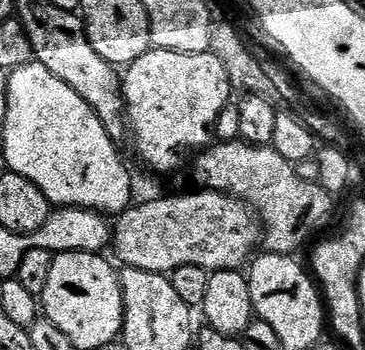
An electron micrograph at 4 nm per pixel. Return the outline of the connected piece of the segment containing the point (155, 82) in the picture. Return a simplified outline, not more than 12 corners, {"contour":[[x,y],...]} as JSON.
{"contour":[[148,48],[121,96],[135,149],[171,173],[233,96],[213,52]]}

